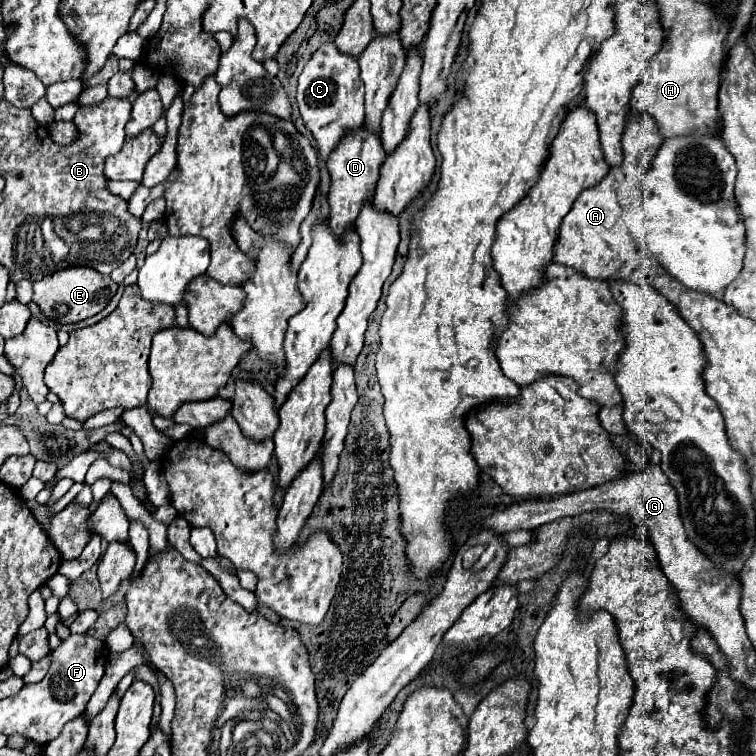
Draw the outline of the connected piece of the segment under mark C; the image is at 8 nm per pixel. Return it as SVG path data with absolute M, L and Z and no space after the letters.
M335 43L321 45L299 75L297 103L305 125L311 129L319 147L321 159L327 159L335 143L347 129L355 129L365 119L363 81L359 77L359 63L353 55L343 55Z

